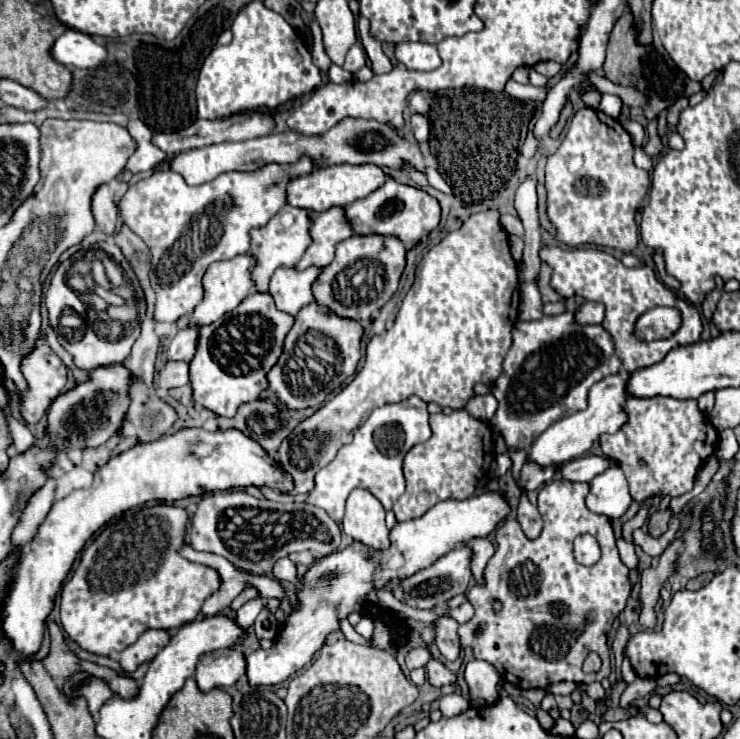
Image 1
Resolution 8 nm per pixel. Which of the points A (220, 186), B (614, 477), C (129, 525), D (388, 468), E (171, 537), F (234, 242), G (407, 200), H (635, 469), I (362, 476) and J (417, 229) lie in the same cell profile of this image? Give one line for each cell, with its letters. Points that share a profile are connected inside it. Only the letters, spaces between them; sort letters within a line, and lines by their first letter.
A F
B
C E
D I
G J
H

